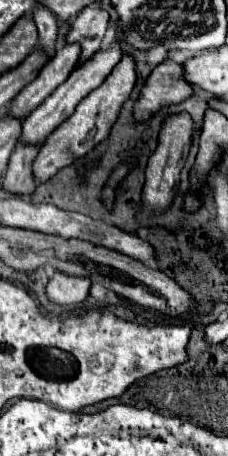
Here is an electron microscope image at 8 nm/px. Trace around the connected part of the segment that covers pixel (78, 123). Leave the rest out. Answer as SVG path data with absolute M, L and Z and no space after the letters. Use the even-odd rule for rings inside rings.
M124 56L114 70L108 74L108 78L94 88L74 110L70 118L66 118L48 138L46 144L42 146L38 158L34 160L34 176L36 180L48 180L52 178L58 170L74 164L76 160L84 158L100 140L104 140L110 132L110 126L118 118L118 112L122 104L128 100L132 88L136 84L136 72L134 72L134 60L130 56Z

